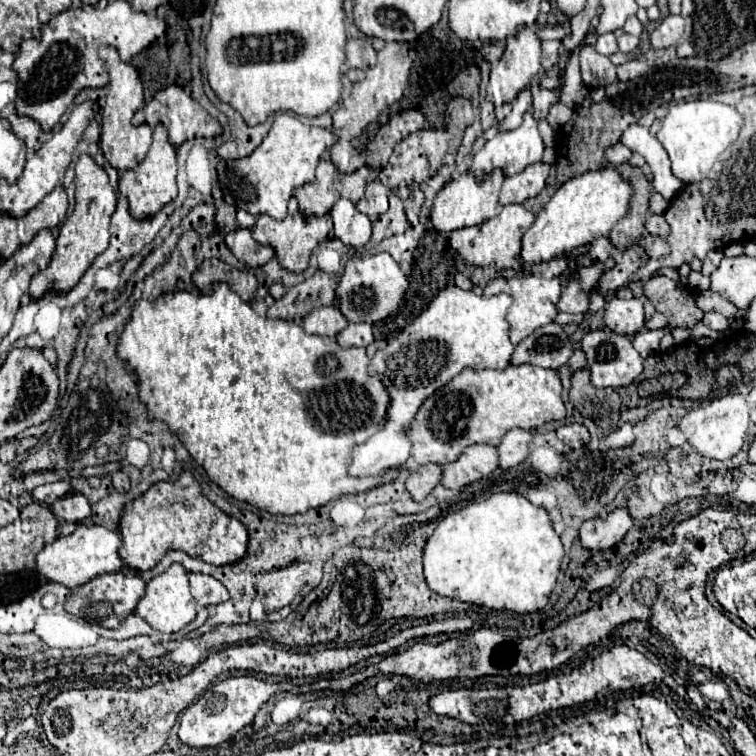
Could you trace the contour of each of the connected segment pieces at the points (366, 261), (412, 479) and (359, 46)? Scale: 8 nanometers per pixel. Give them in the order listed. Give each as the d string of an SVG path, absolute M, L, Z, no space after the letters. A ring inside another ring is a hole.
M376 253L372 257L348 259L340 285L336 289L338 307L348 321L382 321L394 313L408 291L410 281L402 273L400 265L388 253Z
M426 463L406 479L406 489L410 491L414 501L422 501L440 483L440 479L442 479L442 467L436 463Z
M350 39L346 43L346 65L368 69L376 63L376 51L368 39Z

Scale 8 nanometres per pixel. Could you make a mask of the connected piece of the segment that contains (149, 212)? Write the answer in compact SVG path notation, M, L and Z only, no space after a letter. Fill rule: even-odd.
M164 125L154 127L152 145L150 145L150 151L146 153L146 159L138 167L124 171L120 175L118 189L128 199L130 215L134 219L154 217L154 213L158 213L158 209L162 209L166 203L170 203L176 197L176 193L178 193L176 191L176 149L174 149L174 145L170 145L168 131L164 129Z

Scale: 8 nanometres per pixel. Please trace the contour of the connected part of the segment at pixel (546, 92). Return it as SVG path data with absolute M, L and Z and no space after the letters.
M536 77L532 81L532 107L534 107L534 117L536 119L544 119L548 115L548 107L558 103L560 99L560 91L558 89L546 89L540 85L540 77Z

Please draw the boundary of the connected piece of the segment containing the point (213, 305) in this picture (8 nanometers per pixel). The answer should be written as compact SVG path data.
M226 283L214 285L212 295L194 295L188 291L178 293L166 293L156 301L138 301L130 321L126 323L120 343L118 343L118 355L128 363L132 373L138 375L138 387L140 387L140 399L148 407L150 419L160 419L168 423L170 431L184 443L184 447L190 451L190 455L206 469L208 477L220 485L230 497L238 501L246 501L254 507L266 509L274 515L296 515L306 513L310 509L318 509L322 505L328 505L330 501L338 499L340 495L350 493L366 493L378 485L392 483L398 479L398 469L386 469L386 473L380 473L378 477L350 477L348 467L352 463L352 449L358 443L364 443L370 435L382 429L386 423L386 409L390 407L390 395L386 393L386 387L382 385L382 379L378 375L368 375L368 355L364 347L340 347L334 337L316 337L306 335L304 329L292 321L284 319L268 319L268 306L264 301L244 303Z

